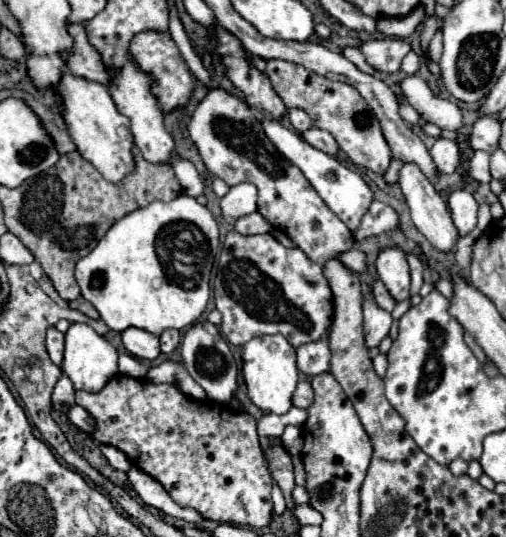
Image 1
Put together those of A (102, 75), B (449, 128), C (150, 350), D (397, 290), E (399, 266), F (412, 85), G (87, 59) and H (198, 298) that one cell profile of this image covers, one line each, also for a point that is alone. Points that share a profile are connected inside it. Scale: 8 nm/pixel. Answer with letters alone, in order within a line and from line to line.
A G
B F
C
D E
H

